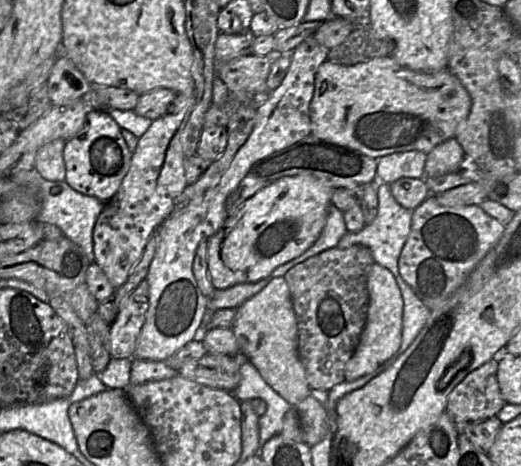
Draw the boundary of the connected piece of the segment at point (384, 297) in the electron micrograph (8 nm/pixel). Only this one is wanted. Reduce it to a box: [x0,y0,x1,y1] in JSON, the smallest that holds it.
[345,263,403,381]

